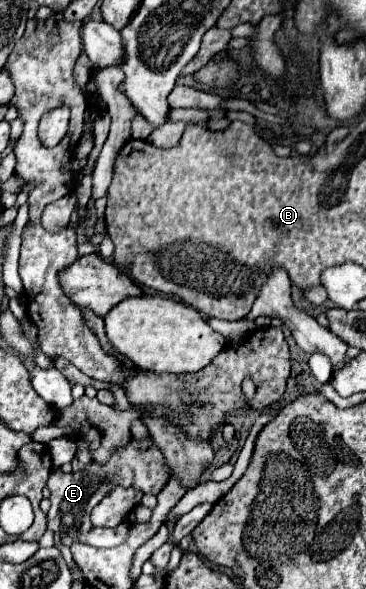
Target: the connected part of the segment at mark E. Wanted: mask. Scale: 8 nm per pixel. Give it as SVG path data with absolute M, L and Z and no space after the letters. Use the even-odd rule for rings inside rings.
M131 441L125 449L117 451L105 465L89 463L85 473L63 473L61 469L53 469L51 477L47 481L47 487L51 489L51 509L47 511L47 529L61 537L77 539L79 535L87 533L91 529L89 513L91 509L105 497L113 485L125 485L125 487L139 487L145 493L157 493L165 487L169 479L169 467L165 465L163 455L159 455L159 449L153 441Z

